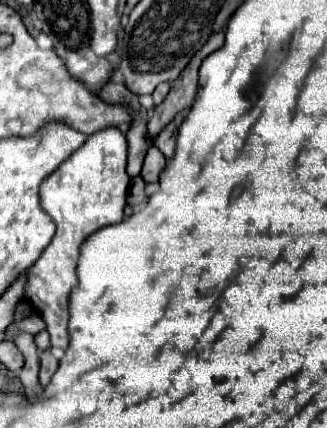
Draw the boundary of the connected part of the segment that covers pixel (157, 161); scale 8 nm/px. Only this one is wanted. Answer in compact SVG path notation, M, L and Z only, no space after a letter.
M150 147L146 159L144 159L144 165L142 165L142 179L146 183L156 183L158 181L158 175L160 171L166 167L166 159L164 155L156 149L156 147Z

